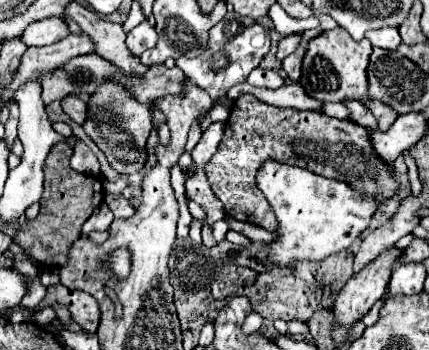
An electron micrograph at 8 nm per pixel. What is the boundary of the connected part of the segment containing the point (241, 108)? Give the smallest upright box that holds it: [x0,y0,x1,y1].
[206,93,398,231]

